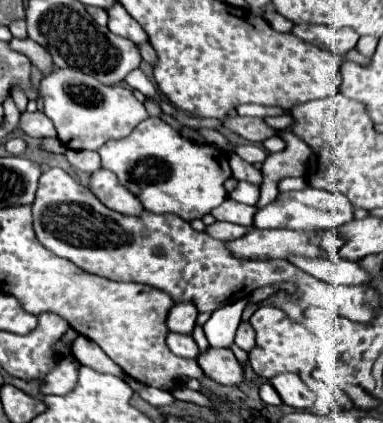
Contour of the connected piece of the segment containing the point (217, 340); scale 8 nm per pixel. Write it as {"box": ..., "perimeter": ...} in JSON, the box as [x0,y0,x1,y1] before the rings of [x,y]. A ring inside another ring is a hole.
{"box":[205,300,247,348],"perimeter":[[[237,300],[231,304],[225,304],[223,308],[215,310],[211,318],[207,320],[205,336],[211,346],[215,348],[229,348],[233,344],[237,326],[241,322],[241,312],[247,306],[247,300]]]}

